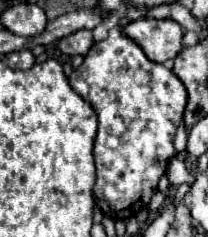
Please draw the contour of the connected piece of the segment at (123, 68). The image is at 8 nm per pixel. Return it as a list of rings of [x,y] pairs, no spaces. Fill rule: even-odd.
[[[122,23],[116,25],[114,29],[110,29],[110,33],[104,41],[94,43],[92,51],[88,51],[84,63],[70,75],[72,89],[80,97],[84,97],[88,103],[92,103],[92,107],[98,115],[98,135],[94,141],[94,159],[96,159],[98,179],[94,185],[94,199],[96,199],[96,205],[102,209],[102,213],[112,219],[128,219],[128,217],[136,215],[138,211],[146,209],[150,197],[158,189],[160,177],[166,173],[168,161],[176,155],[174,135],[176,135],[176,129],[182,121],[184,107],[186,107],[186,87],[182,85],[182,81],[164,65],[152,63],[144,55],[144,51],[122,33],[122,27],[124,27]],[[136,69],[148,71],[150,79],[138,81],[142,85],[134,85],[128,89],[128,85],[122,83],[120,77],[132,75]],[[110,137],[118,139],[118,145],[110,147],[108,145]]]

